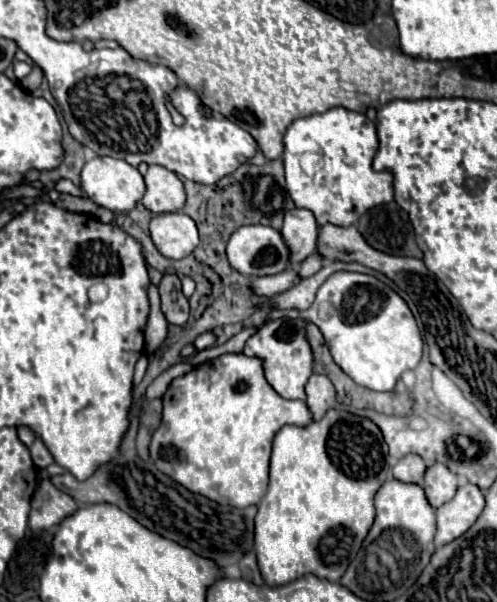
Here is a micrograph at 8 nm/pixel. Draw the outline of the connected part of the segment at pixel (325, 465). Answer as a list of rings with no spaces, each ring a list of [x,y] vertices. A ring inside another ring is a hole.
[[[336,408],[328,410],[320,422],[310,422],[304,428],[284,426],[274,436],[270,484],[266,496],[258,504],[254,530],[258,566],[268,586],[282,586],[304,574],[314,574],[332,582],[342,578],[374,522],[374,494],[386,478],[382,448],[384,438],[374,422]]]

